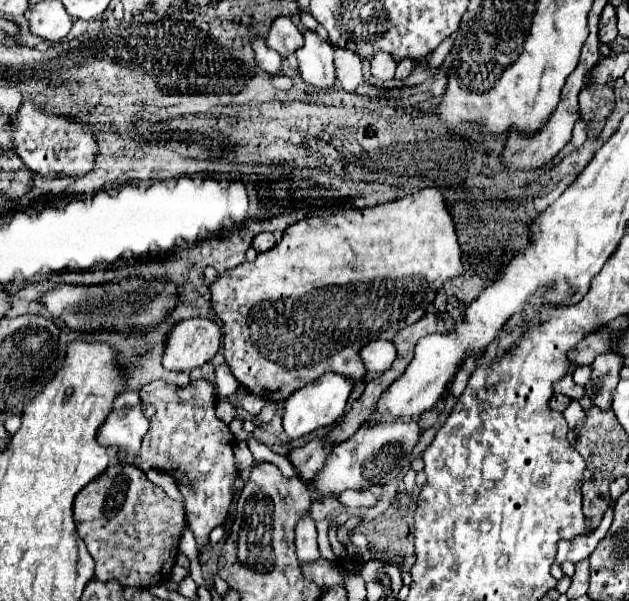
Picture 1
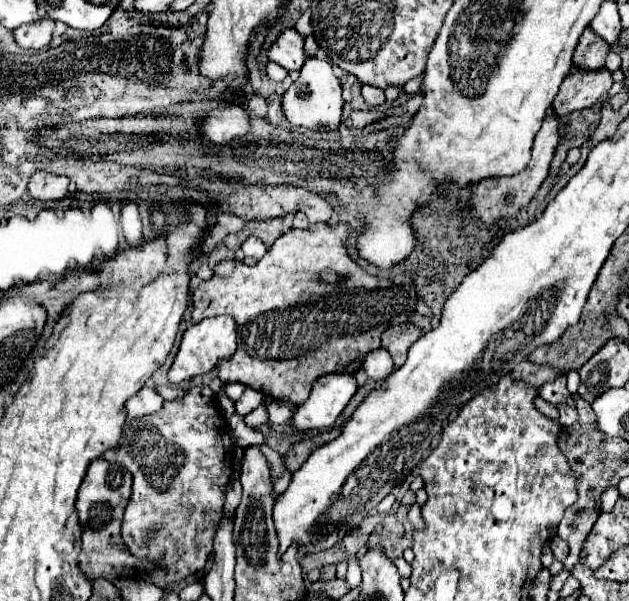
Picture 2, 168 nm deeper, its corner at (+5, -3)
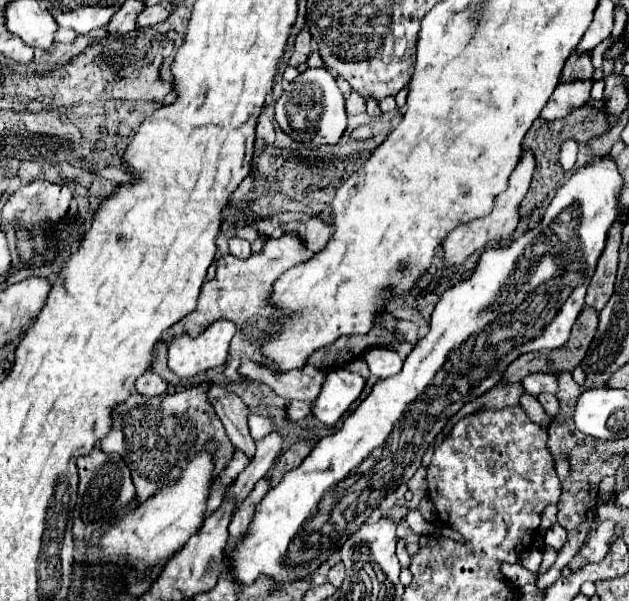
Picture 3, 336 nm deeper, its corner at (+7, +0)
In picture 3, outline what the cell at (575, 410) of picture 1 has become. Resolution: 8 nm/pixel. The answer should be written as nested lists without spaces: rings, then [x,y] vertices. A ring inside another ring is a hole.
[[[539,394],[537,400],[543,404],[543,408],[545,408],[545,412],[547,412],[549,416],[555,418],[555,416],[561,412],[561,406],[559,406],[559,402],[557,402],[557,398],[555,398],[553,394]]]

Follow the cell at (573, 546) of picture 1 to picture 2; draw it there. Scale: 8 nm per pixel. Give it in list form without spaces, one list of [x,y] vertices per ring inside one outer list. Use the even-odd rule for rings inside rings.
[[[553,537],[553,539],[551,539],[551,549],[553,549],[555,559],[559,559],[559,561],[563,561],[563,559],[569,555],[569,545],[567,545],[567,541],[563,541],[561,537]]]

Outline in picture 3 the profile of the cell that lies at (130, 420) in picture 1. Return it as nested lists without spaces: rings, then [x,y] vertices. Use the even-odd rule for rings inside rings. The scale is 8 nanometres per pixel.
[[[153,372],[139,376],[135,382],[135,392],[143,394],[143,396],[161,396],[161,394],[165,394],[165,390],[167,390],[165,380]]]

